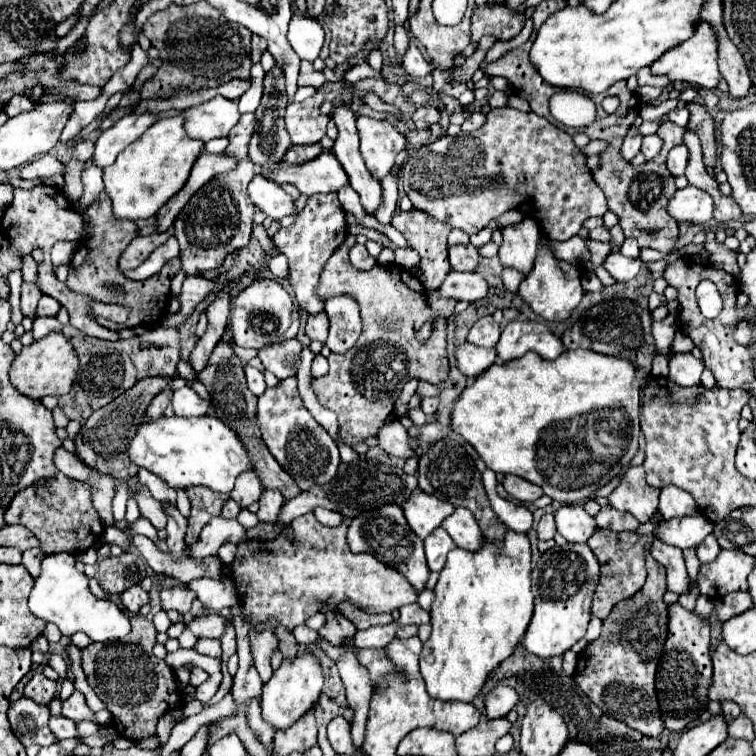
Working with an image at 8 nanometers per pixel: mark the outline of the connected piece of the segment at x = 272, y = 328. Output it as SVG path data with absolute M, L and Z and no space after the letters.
M255 278L245 290L237 294L233 300L233 310L227 322L227 332L237 346L243 348L263 348L273 342L283 342L287 338L295 338L299 330L299 312L293 304L291 296L279 282L271 278Z

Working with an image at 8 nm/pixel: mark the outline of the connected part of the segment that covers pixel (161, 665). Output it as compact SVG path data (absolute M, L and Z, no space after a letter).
M133 616L131 632L123 640L93 642L81 650L81 666L89 686L113 714L113 728L117 734L129 740L145 740L155 736L157 720L167 710L175 710L185 704L173 668L153 656L155 636L157 632L151 620Z

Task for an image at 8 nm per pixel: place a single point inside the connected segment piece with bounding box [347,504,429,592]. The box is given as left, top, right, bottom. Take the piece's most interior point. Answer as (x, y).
(383, 532)

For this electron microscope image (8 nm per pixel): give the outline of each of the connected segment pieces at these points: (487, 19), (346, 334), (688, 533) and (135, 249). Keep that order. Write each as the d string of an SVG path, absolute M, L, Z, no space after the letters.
M485 4L473 10L471 16L471 42L479 42L481 36L491 34L499 40L515 38L525 24L525 16L507 8Z
M333 296L325 302L325 312L331 324L325 344L331 348L331 352L345 354L355 346L361 334L359 306L355 304L353 296Z
M695 514L683 520L663 522L657 536L667 544L685 550L685 548L697 548L711 532L713 532L713 522L701 514Z
M159 232L159 234L151 234L151 236L137 236L121 254L119 258L119 266L123 270L135 270L139 268L149 254L159 248L161 244L165 244L171 238L171 232Z

